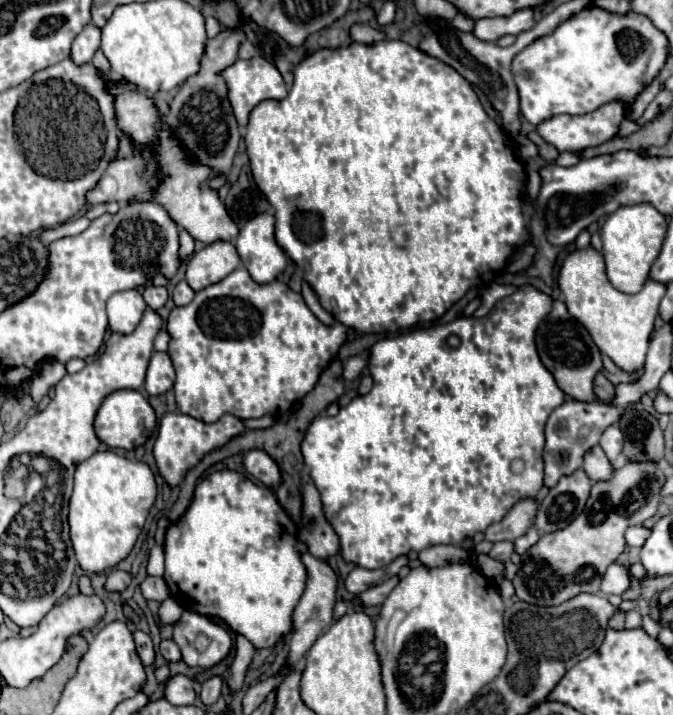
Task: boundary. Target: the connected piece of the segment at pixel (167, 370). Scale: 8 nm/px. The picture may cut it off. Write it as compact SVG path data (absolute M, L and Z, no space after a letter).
M154 352L146 372L146 390L150 396L166 394L174 386L174 366L166 352Z

